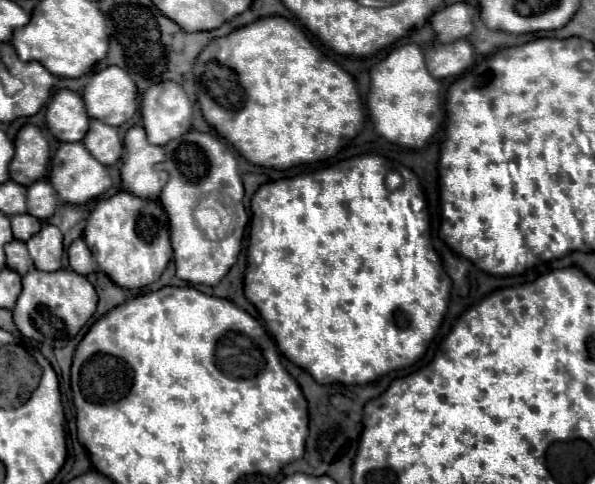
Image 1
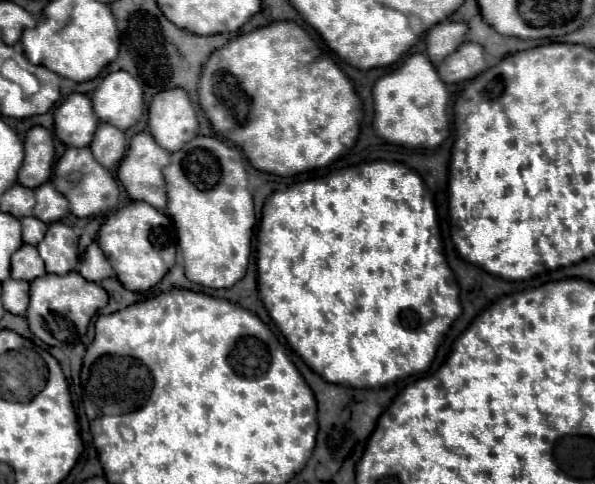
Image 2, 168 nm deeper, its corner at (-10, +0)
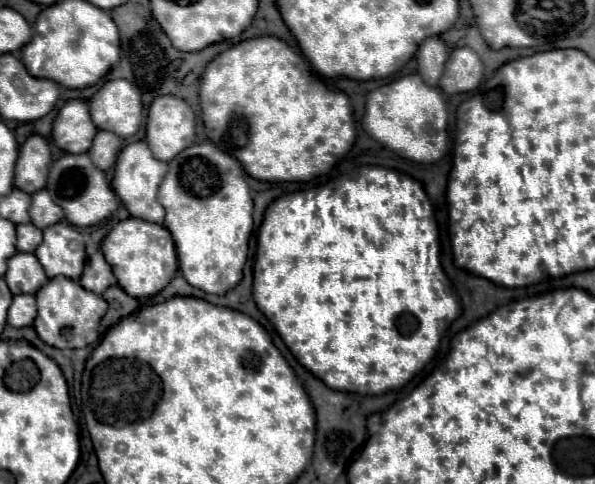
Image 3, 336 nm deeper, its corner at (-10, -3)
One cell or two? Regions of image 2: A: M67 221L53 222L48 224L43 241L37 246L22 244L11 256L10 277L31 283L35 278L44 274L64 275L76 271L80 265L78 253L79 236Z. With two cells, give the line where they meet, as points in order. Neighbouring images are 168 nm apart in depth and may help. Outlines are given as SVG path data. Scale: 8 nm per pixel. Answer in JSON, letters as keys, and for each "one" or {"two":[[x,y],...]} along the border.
{"A":{"two":[[36,246],[35,249],[47,273]]}}

